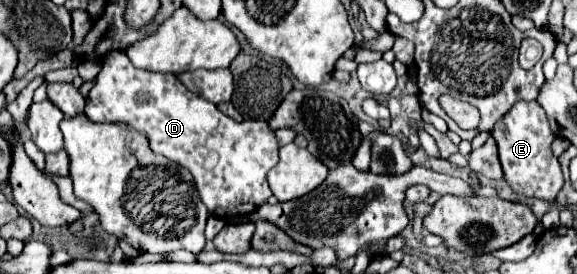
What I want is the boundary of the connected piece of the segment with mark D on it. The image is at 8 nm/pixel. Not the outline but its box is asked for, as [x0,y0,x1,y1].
[85,51,279,219]

